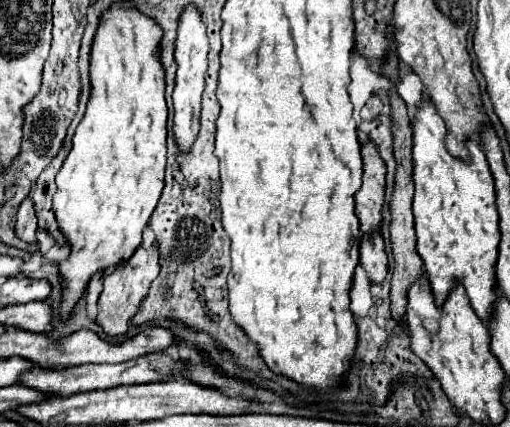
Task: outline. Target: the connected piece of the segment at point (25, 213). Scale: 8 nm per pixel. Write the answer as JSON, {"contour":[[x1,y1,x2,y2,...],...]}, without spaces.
{"contour":[[27,196,21,206,19,206,19,214,17,214,17,236,25,242,35,242,35,232,37,232,37,214,35,214,35,202]]}

